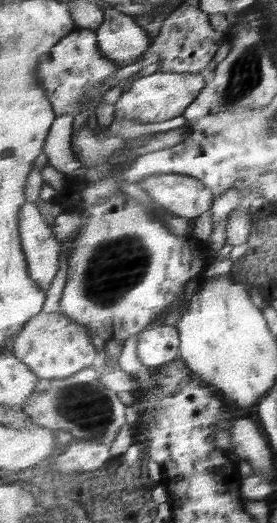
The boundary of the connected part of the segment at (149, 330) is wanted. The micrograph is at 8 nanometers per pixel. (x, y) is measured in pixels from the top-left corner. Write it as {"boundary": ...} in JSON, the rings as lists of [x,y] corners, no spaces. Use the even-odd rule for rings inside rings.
{"boundary":[[[150,325],[140,335],[138,355],[149,367],[168,365],[181,356],[181,330],[173,325]]]}

